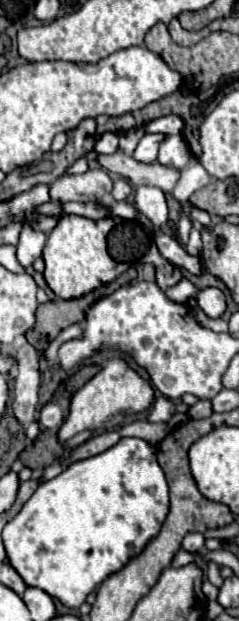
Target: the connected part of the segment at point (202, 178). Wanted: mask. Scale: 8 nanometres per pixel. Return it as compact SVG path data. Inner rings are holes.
M191 162L187 168L181 170L181 178L179 178L179 182L177 182L175 190L173 190L173 196L179 202L185 202L185 200L189 200L189 196L193 192L207 186L211 180L213 180L211 174L199 162Z

